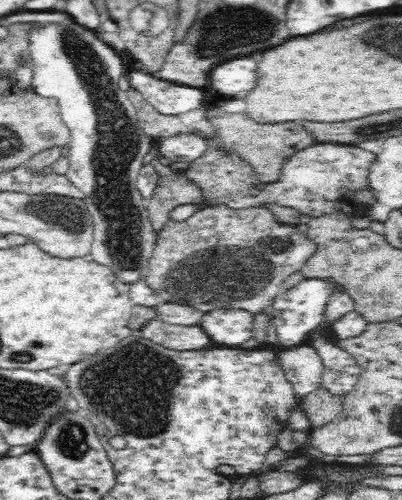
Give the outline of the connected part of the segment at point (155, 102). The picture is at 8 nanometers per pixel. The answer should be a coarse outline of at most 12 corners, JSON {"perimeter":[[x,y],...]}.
{"perimeter":[[123,52],[130,88],[161,114],[204,105],[205,92],[153,78]]}

